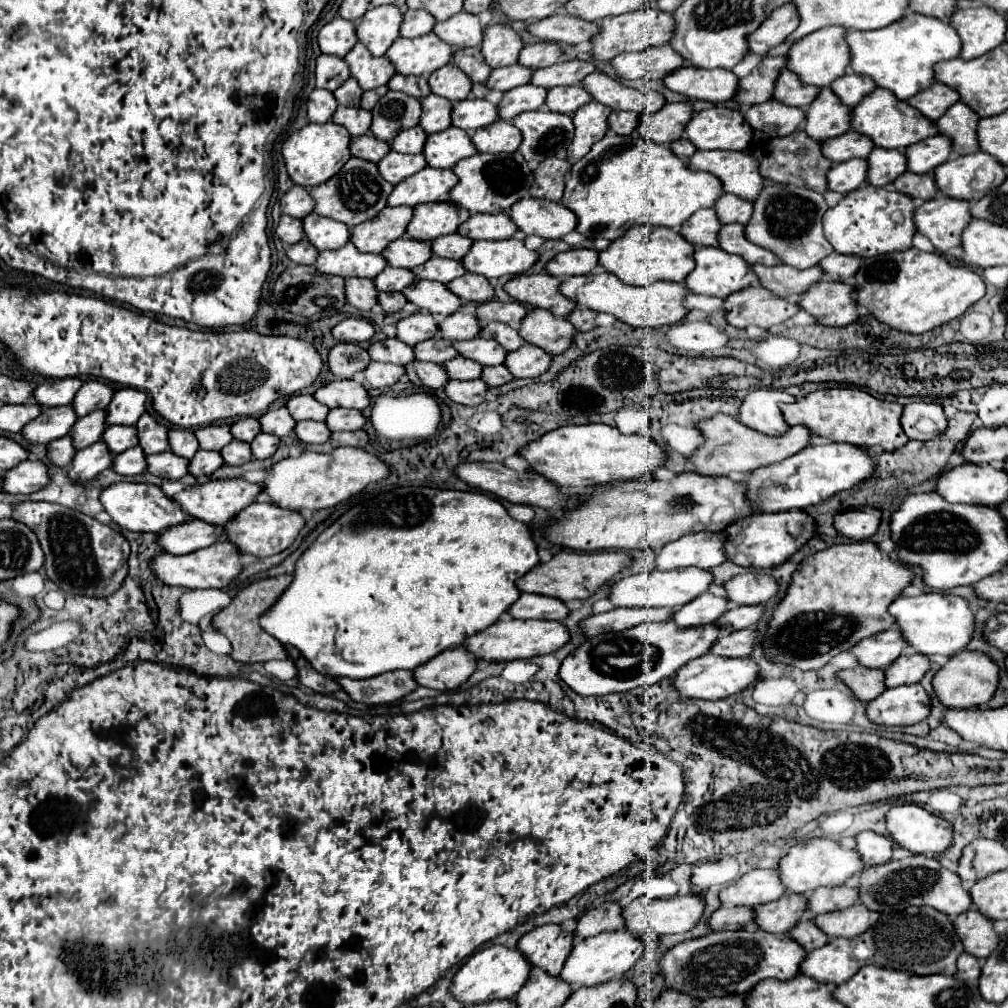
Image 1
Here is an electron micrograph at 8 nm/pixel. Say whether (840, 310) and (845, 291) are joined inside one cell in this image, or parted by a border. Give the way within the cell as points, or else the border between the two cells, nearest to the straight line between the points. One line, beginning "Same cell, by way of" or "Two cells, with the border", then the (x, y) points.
Same cell, by way of (837, 309)

